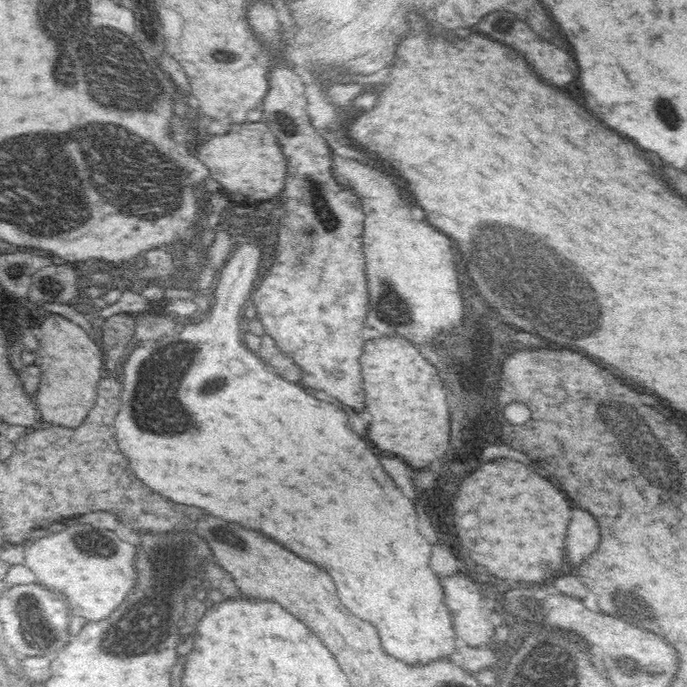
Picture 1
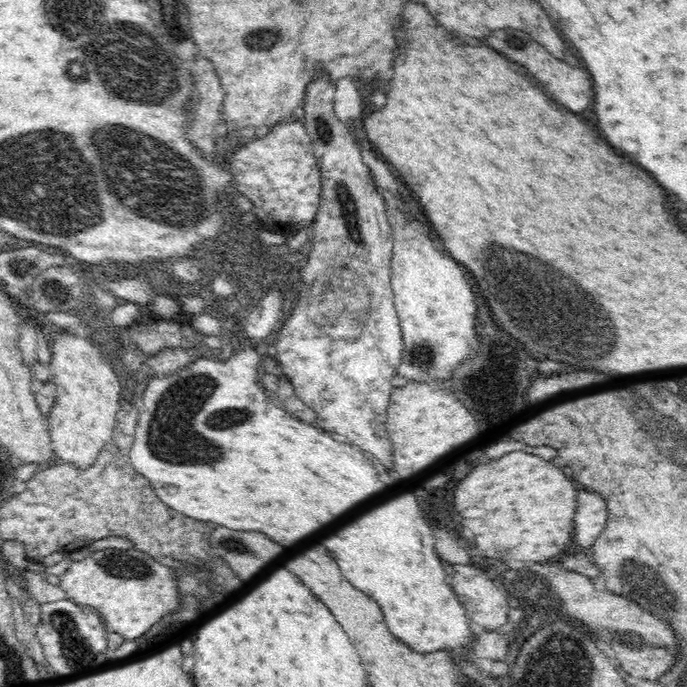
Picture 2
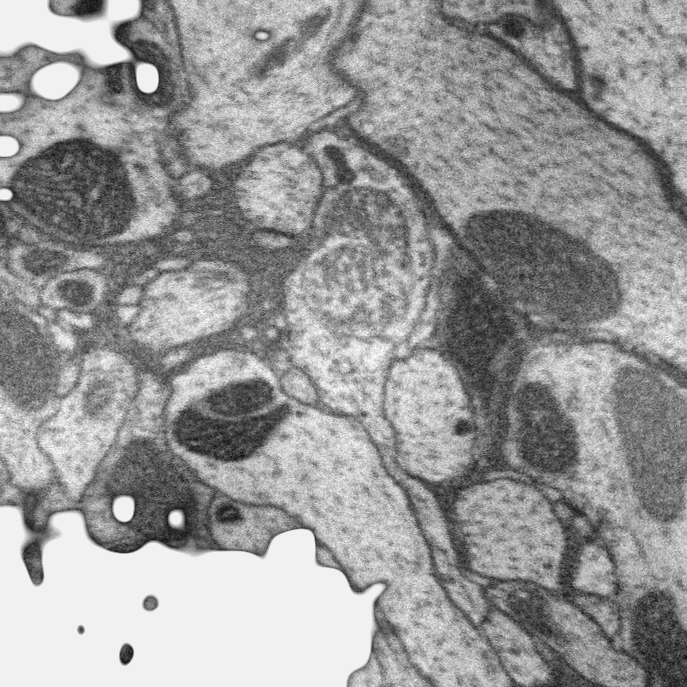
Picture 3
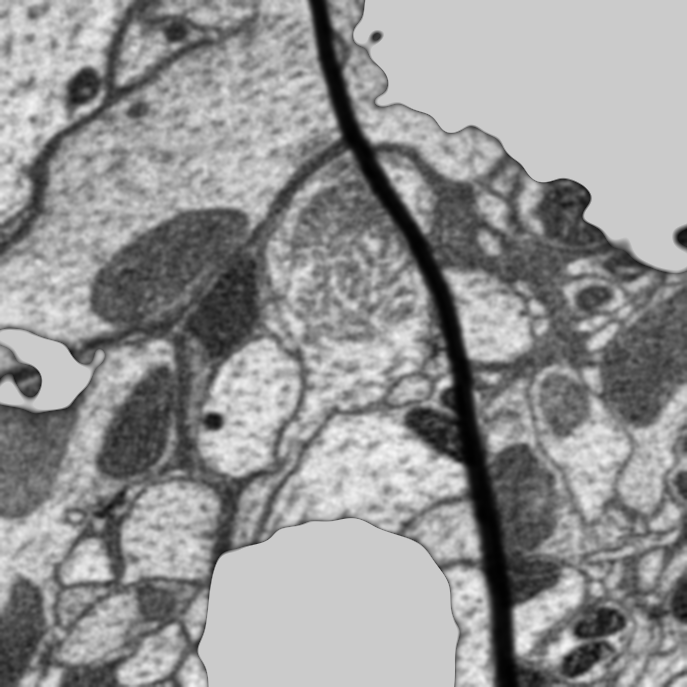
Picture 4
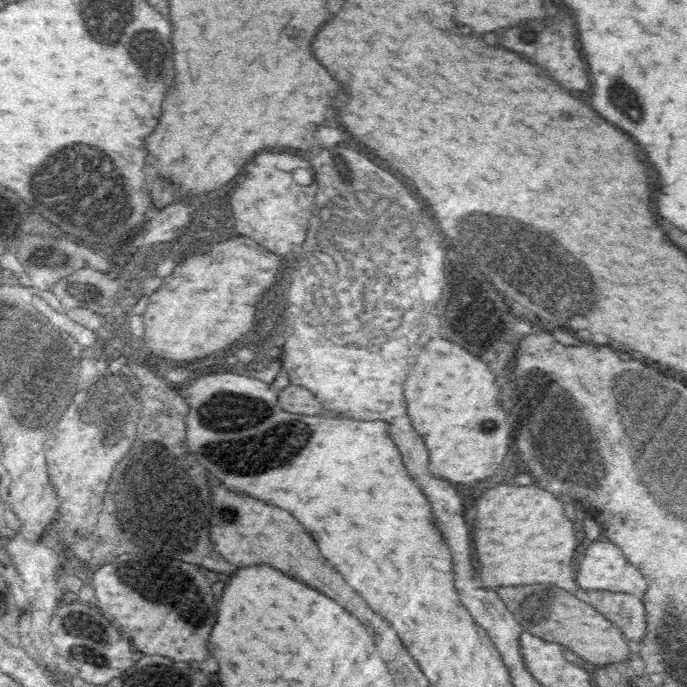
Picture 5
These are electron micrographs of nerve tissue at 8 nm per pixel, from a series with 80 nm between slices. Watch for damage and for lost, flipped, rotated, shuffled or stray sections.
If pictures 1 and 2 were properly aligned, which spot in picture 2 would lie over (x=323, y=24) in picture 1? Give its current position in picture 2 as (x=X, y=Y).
(x=343, y=7)

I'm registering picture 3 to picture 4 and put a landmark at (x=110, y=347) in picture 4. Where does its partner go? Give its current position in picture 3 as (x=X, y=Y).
(x=593, y=342)

